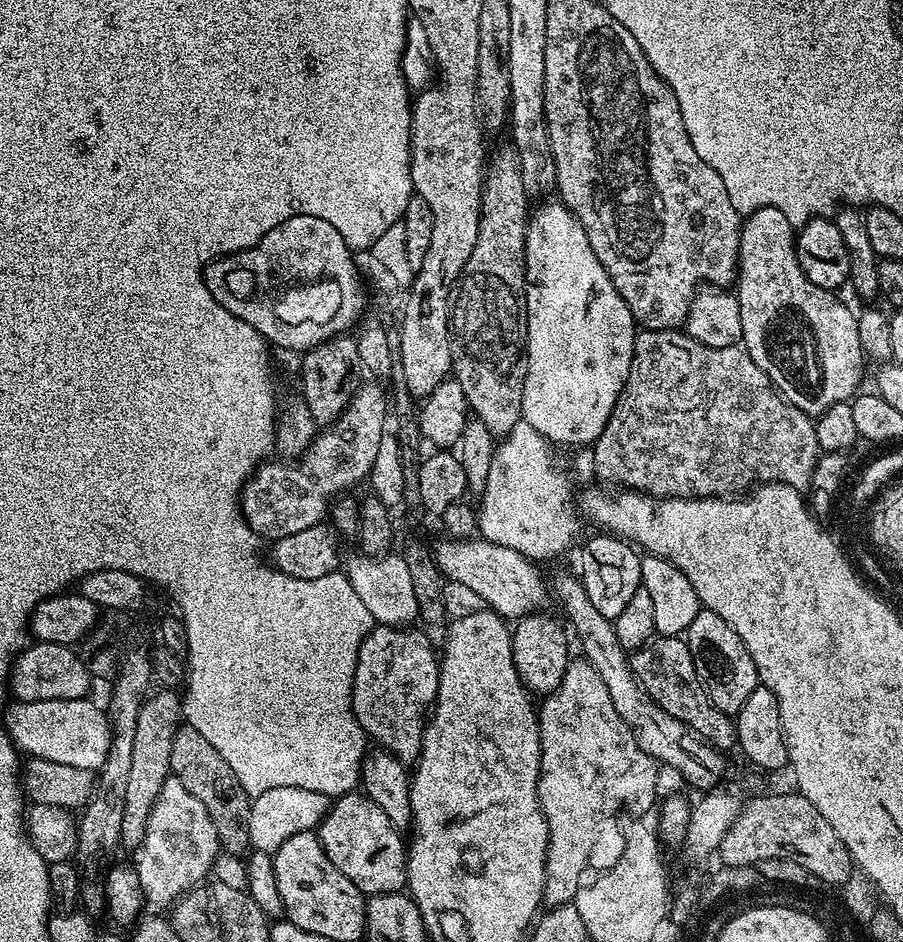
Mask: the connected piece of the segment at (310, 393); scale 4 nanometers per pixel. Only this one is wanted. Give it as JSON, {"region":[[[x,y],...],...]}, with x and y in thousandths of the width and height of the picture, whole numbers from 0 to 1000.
{"region":[[[374,356],[338,373],[334,381],[337,383],[332,386],[332,408],[337,411],[336,427],[350,445],[351,451],[369,450],[383,435],[396,411],[394,394],[399,395],[401,390],[394,362],[389,356]]]}

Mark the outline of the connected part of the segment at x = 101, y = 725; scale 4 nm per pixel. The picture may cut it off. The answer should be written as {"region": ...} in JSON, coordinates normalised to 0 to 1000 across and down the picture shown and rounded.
{"region":[[[101,742],[32,743],[14,746],[9,756],[9,782],[23,799],[32,804],[86,813],[105,821],[122,800],[124,769],[114,751],[105,752]]]}

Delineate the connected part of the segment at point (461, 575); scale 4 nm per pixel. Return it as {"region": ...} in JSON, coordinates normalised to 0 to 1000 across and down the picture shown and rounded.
{"region":[[[492,571],[481,582],[482,597],[497,617],[519,624],[529,636],[546,650],[570,660],[578,654],[588,654],[597,650],[609,637],[609,624],[598,613],[598,607],[590,596],[584,593],[574,584],[565,584],[565,580],[551,580],[535,571],[503,573]]]}

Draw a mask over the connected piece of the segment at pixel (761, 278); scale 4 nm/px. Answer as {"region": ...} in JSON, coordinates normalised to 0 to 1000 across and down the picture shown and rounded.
{"region":[[[844,220],[829,226],[819,243],[819,283],[813,313],[821,327],[824,373],[878,431],[903,444],[919,435],[919,431],[942,426],[949,419],[959,379],[950,359],[949,332],[942,331],[925,309],[901,304],[893,295],[884,278],[883,249],[882,240],[859,220]]]}

